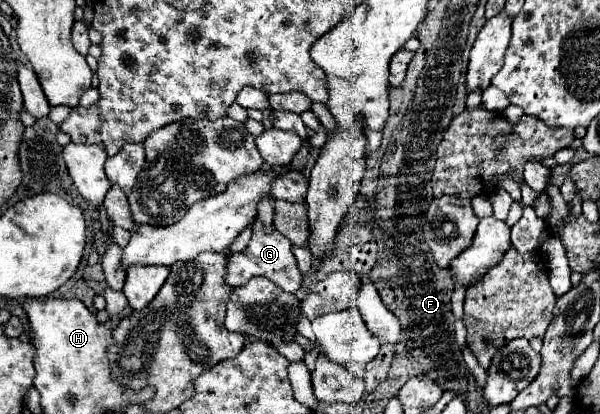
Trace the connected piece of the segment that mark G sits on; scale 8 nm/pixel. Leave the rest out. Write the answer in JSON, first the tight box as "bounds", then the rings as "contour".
{"bounds":[225,221,303,293],"contour":[[[261,221],[253,223],[253,237],[251,237],[249,247],[243,253],[229,255],[225,281],[231,287],[243,287],[243,285],[249,283],[249,279],[253,279],[257,275],[267,277],[269,281],[273,281],[275,285],[279,285],[287,293],[295,293],[301,287],[301,281],[303,281],[303,275],[297,267],[293,253],[291,253],[291,241],[287,237],[283,237],[279,231],[265,233],[263,227],[261,227]]]}

